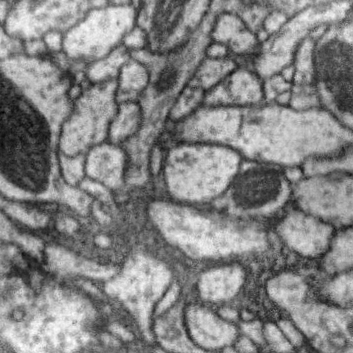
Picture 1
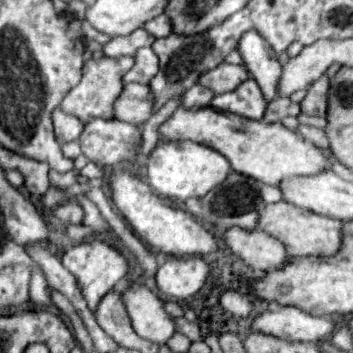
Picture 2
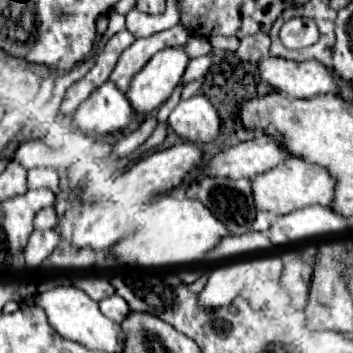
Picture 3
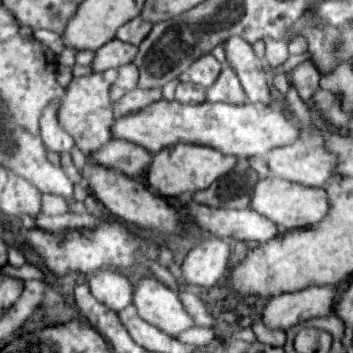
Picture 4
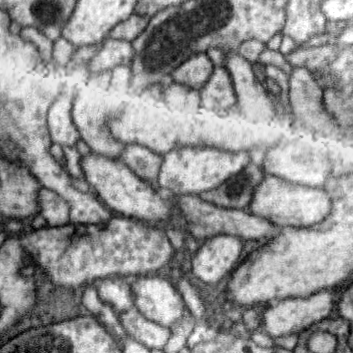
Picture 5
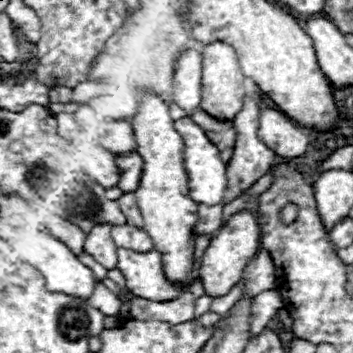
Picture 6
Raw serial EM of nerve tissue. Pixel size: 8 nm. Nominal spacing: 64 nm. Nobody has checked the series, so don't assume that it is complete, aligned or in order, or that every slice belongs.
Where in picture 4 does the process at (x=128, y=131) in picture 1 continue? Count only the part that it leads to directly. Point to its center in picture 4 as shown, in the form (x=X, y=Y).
(x=138, y=98)

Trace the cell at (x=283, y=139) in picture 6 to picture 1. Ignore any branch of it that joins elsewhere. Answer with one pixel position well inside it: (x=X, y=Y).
(x=220, y=283)

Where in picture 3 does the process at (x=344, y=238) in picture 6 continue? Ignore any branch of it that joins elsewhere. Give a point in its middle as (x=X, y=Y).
(x=107, y=109)

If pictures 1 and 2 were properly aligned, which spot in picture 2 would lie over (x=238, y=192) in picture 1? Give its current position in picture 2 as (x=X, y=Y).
(x=217, y=199)

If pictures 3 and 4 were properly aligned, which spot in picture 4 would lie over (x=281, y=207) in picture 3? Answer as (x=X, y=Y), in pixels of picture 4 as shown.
(x=286, y=184)

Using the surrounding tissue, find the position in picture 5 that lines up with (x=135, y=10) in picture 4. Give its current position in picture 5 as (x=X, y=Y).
(x=125, y=9)

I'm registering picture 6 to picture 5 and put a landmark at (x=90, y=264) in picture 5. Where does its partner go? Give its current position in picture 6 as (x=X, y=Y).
(x=315, y=257)

